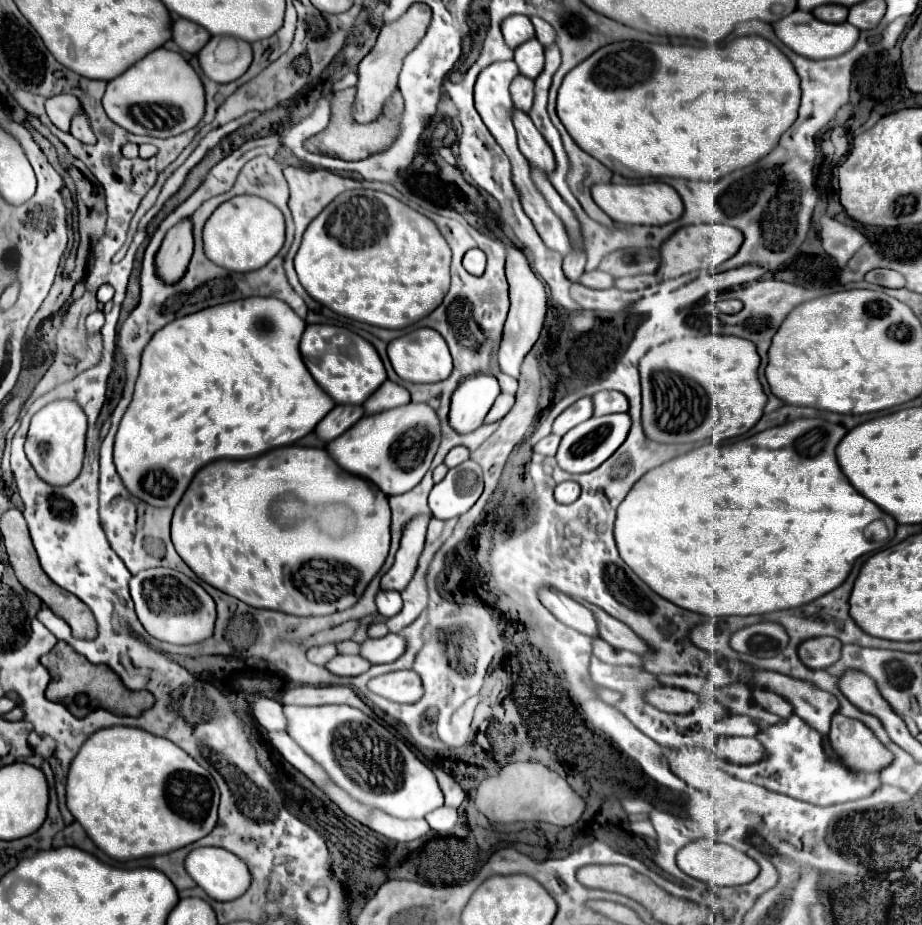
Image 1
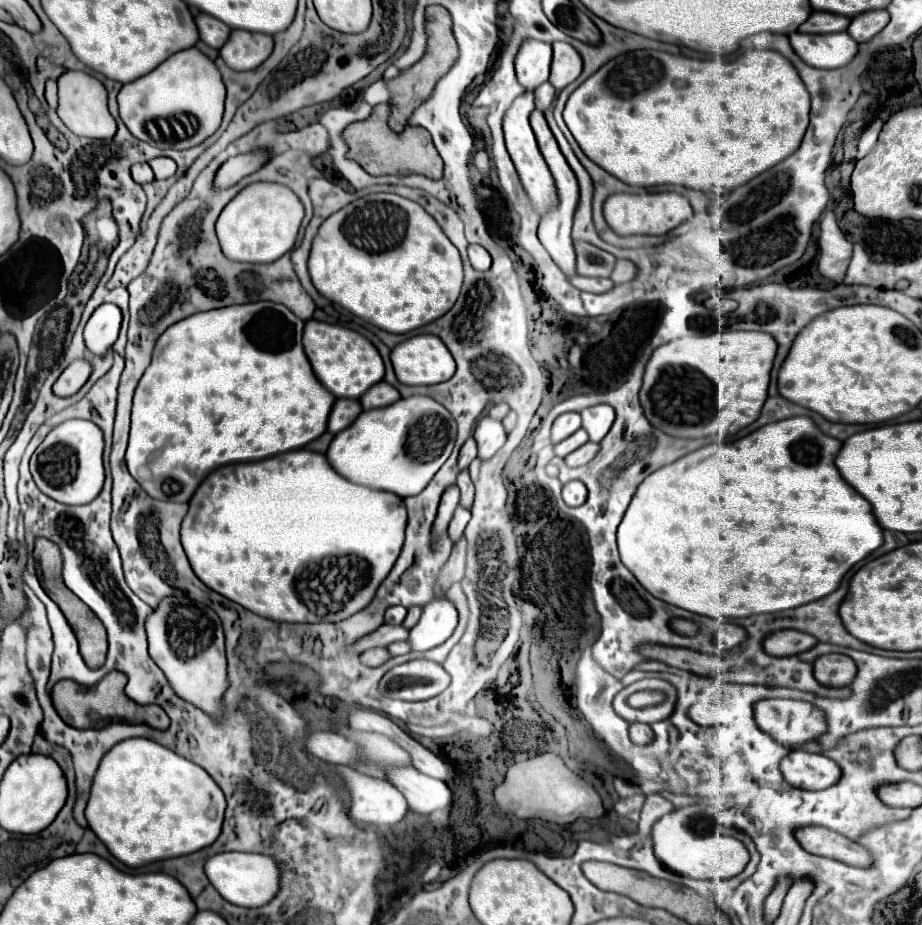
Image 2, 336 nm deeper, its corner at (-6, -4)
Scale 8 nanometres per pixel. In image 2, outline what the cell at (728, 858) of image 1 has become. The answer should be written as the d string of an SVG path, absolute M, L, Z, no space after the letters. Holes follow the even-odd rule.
M699 805L673 809L667 817L655 821L651 827L651 839L653 853L659 863L673 873L691 879L729 879L739 875L749 861L749 851L745 845L735 837L723 835L719 825Z

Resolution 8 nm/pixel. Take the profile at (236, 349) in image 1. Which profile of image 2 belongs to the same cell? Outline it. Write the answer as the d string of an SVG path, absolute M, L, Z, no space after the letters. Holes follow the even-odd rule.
M257 301L247 305L231 305L227 309L213 309L207 313L195 313L195 317L187 317L175 325L171 325L157 341L151 365L145 369L133 397L133 411L131 411L131 433L129 433L129 447L127 447L127 467L133 479L155 499L159 501L175 501L175 503L187 503L199 483L217 467L229 465L229 463L243 463L243 461L261 461L285 451L301 449L309 441L321 437L327 429L327 419L331 413L331 407L335 403L335 395L331 395L313 375L313 369L309 365L309 359L303 355L301 345L301 333L303 333L303 321L293 315L285 305L271 303L271 301Z

